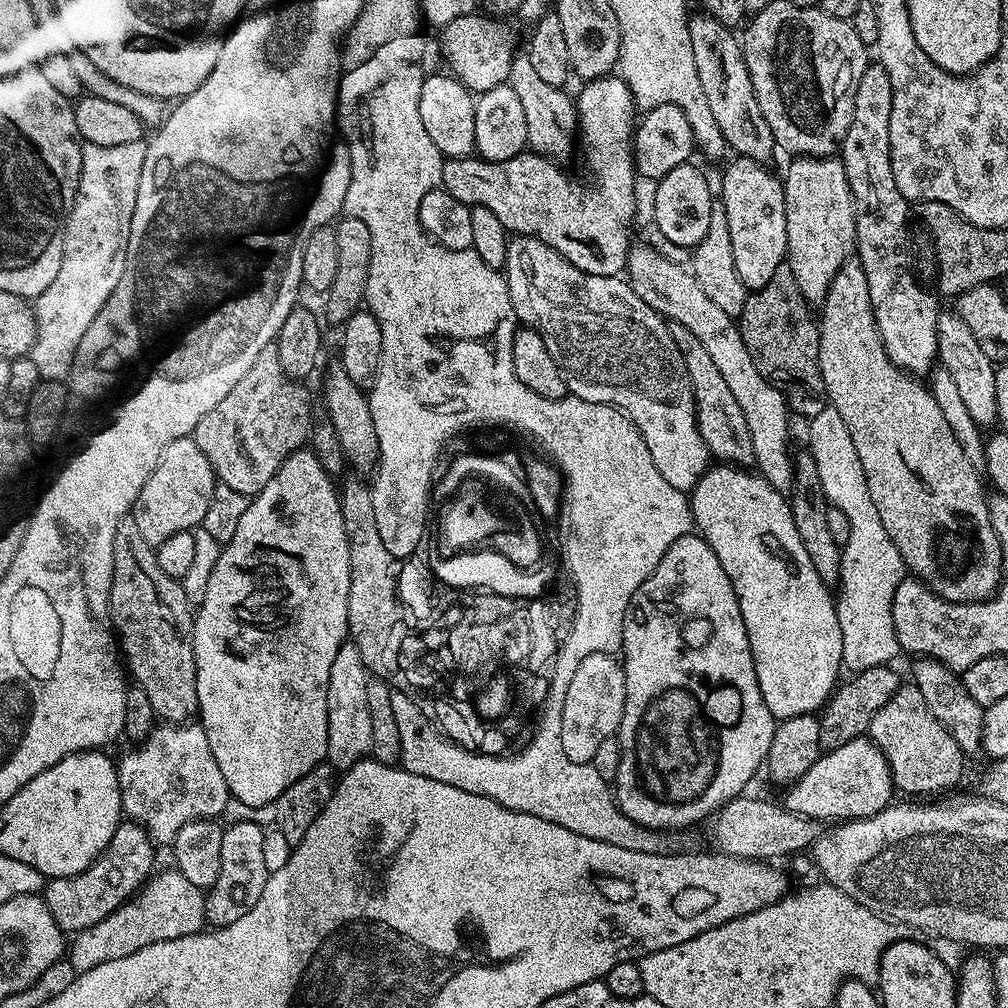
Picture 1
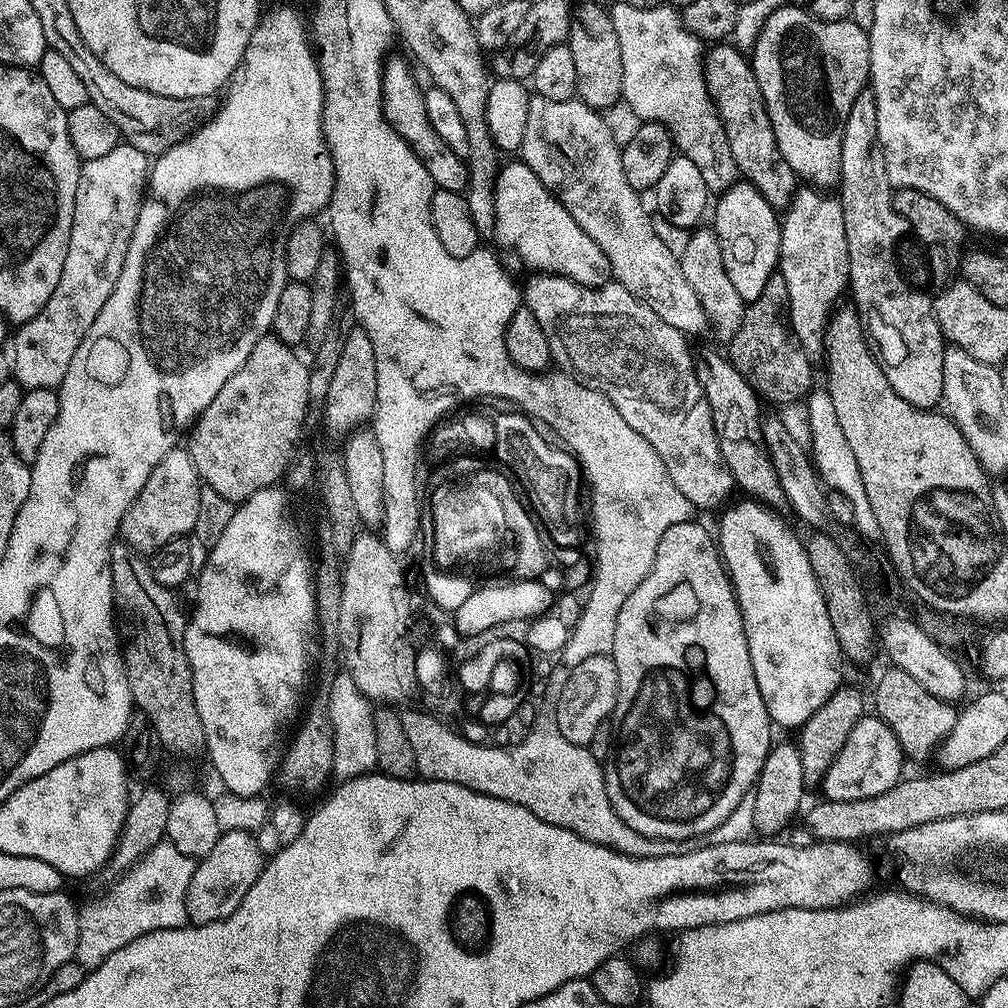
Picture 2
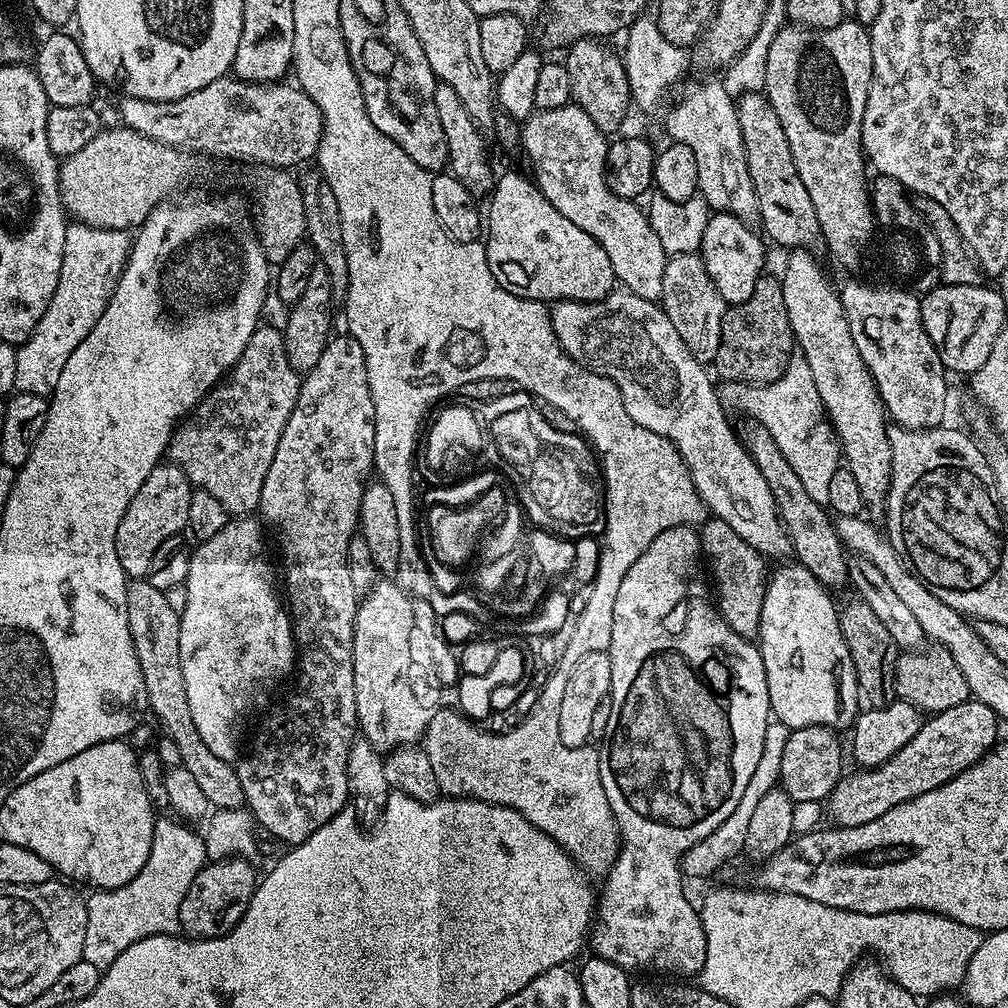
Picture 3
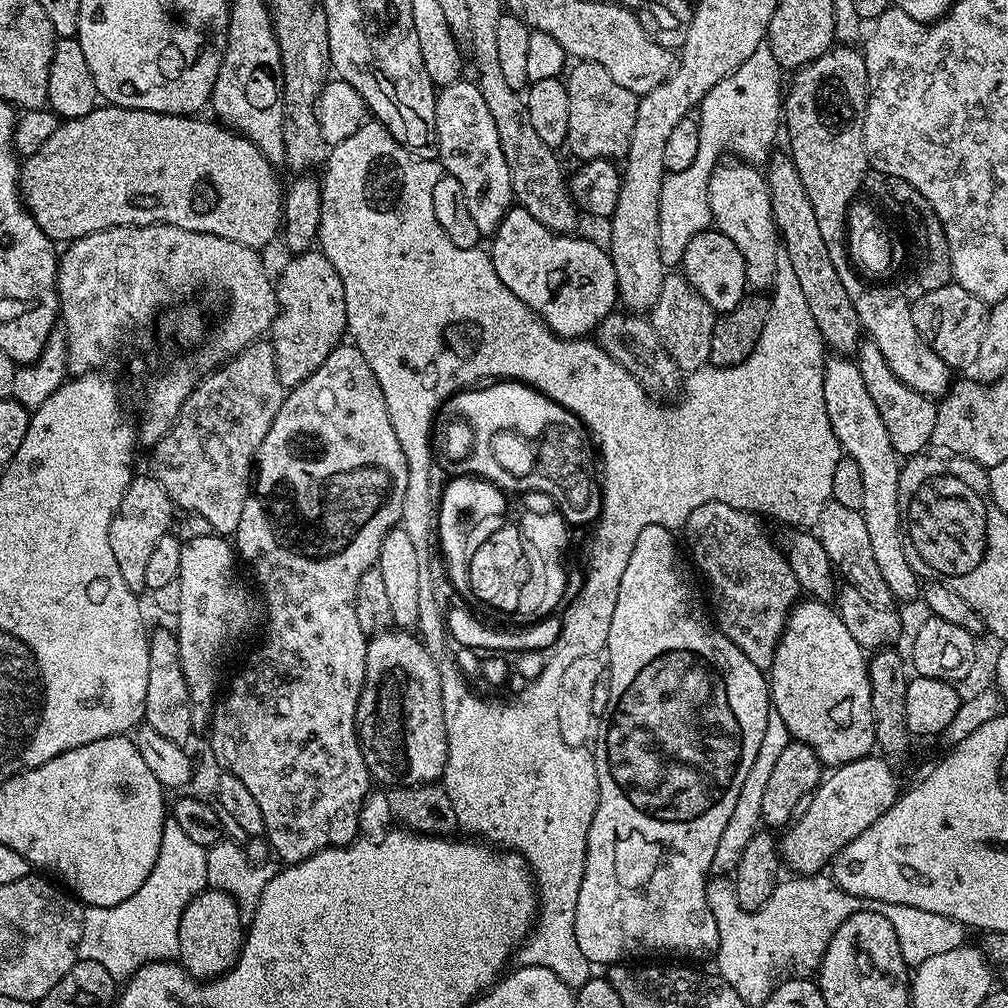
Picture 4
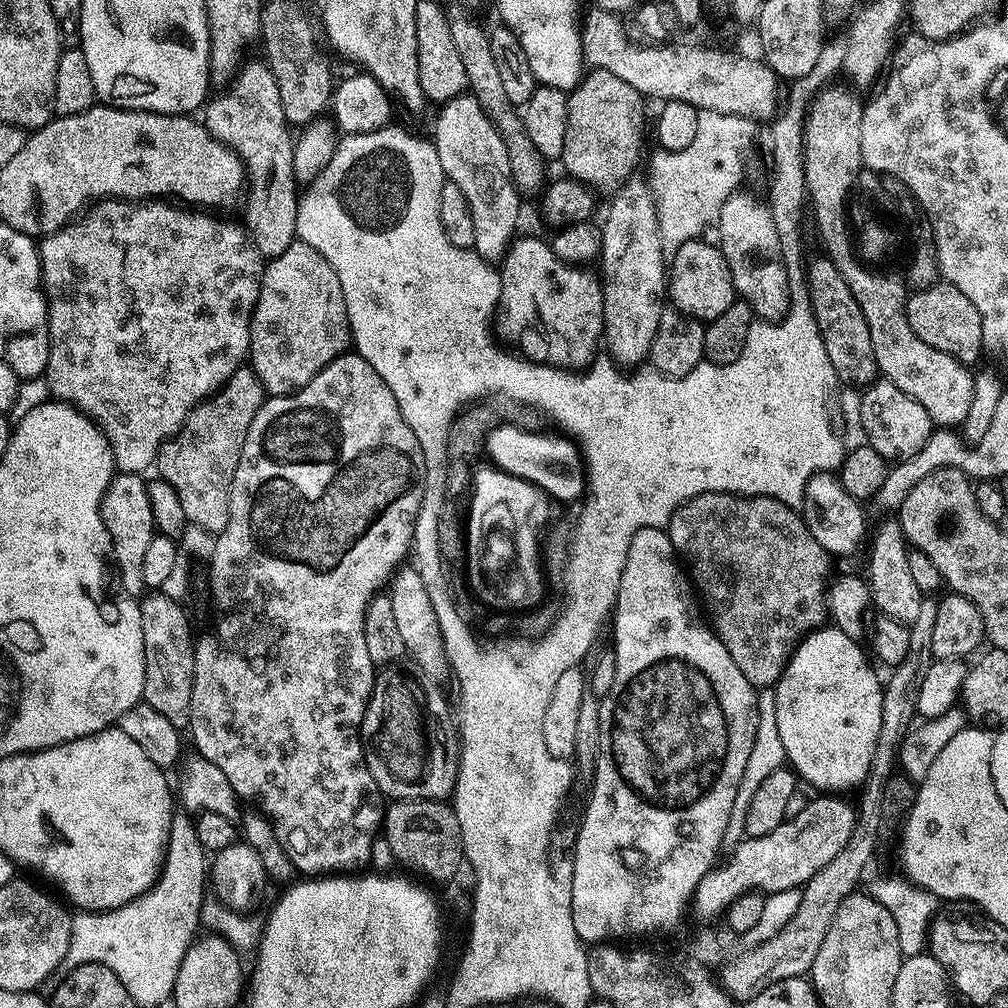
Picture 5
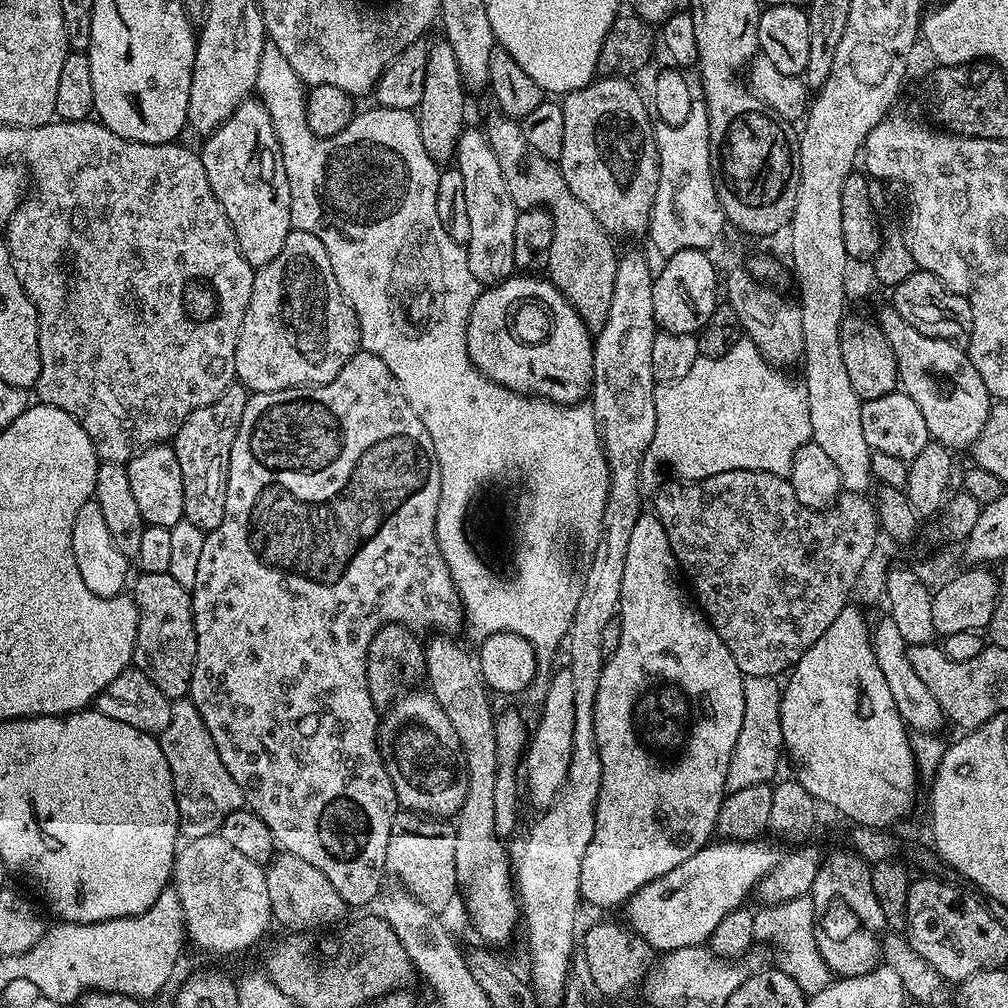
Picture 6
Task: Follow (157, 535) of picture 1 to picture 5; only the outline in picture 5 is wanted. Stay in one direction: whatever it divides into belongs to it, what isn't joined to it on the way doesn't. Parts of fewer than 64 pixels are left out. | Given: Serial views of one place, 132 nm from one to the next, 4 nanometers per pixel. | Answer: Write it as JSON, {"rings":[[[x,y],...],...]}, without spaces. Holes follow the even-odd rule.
{"rings":[[[117,471],[109,482],[100,503],[100,517],[108,531],[108,544],[110,545],[111,559],[116,559],[116,568],[120,571],[120,584],[124,587],[123,595],[128,598],[140,598],[145,595],[146,589],[142,582],[142,561],[150,538],[157,536],[154,514],[150,510],[150,496],[148,484],[143,475],[134,472]]]}

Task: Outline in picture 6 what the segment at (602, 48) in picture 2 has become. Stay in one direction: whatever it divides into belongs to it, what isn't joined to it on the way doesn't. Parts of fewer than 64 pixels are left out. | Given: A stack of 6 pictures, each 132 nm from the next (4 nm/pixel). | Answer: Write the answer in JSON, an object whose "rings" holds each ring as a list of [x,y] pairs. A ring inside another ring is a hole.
{"rings":[[[604,76],[603,78],[593,79],[592,83],[584,88],[579,88],[573,92],[567,93],[563,97],[560,109],[562,110],[562,122],[564,123],[564,137],[562,138],[562,154],[558,158],[560,173],[566,178],[566,186],[570,186],[570,194],[594,214],[605,232],[613,237],[619,236],[641,236],[643,237],[648,230],[648,223],[654,210],[654,198],[658,194],[658,174],[660,173],[660,163],[658,162],[658,146],[656,145],[656,130],[653,117],[650,115],[650,108],[644,105],[644,100],[640,97],[638,89],[632,85],[633,81],[619,76]]]}

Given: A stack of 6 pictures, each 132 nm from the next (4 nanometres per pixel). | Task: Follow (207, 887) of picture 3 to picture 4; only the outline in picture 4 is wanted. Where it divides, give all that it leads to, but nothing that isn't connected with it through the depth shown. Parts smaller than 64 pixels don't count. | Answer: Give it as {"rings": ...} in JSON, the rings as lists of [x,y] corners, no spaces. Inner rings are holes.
{"rings":[[[208,888],[197,894],[182,914],[182,922],[178,926],[178,950],[180,951],[178,963],[197,982],[215,980],[235,966],[241,950],[244,949],[245,935],[246,922],[240,915],[240,907],[236,904],[236,899],[230,894],[219,892],[216,888]]]}

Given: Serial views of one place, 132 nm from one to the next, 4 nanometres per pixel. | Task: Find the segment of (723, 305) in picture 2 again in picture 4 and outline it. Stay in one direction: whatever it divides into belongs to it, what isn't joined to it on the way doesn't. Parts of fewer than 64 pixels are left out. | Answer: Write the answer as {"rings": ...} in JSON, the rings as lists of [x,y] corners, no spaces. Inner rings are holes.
{"rings":[[[683,274],[665,275],[658,302],[654,302],[650,319],[666,354],[681,373],[691,374],[710,361],[710,338],[714,338],[717,313],[698,294]]]}

